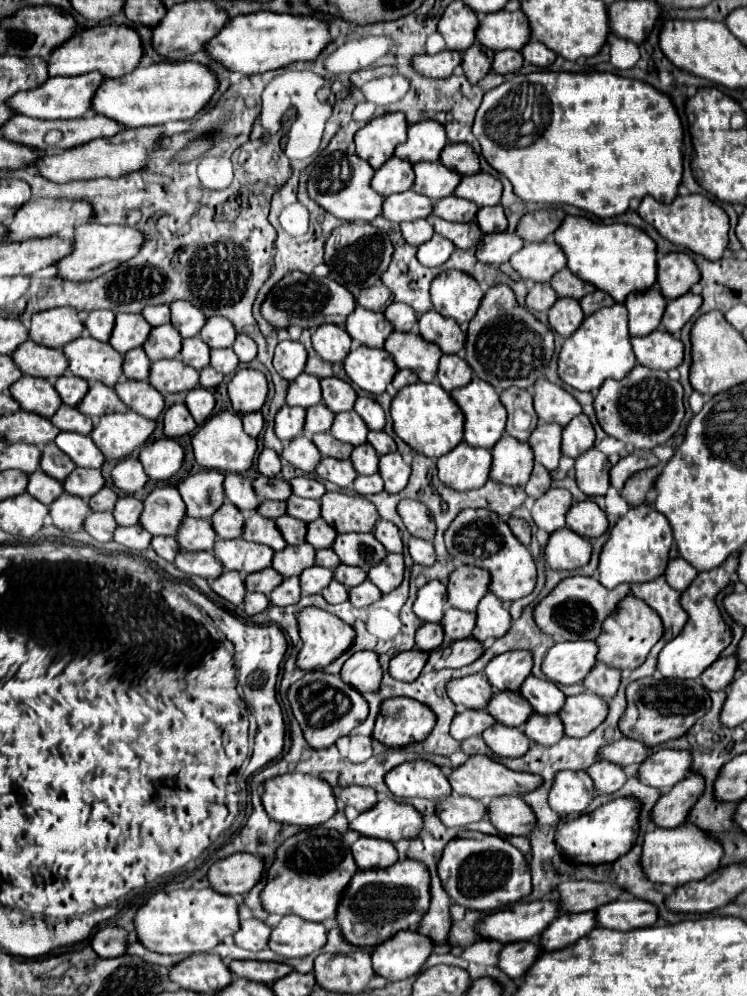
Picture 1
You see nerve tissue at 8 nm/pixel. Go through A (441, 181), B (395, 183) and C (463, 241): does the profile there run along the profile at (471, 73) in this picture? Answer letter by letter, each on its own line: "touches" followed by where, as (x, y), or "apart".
A: apart
B: apart
C: apart

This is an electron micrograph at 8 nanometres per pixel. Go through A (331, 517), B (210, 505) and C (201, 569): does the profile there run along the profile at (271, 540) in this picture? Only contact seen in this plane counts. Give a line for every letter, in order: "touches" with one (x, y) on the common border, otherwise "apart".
A: apart
B: apart
C: apart

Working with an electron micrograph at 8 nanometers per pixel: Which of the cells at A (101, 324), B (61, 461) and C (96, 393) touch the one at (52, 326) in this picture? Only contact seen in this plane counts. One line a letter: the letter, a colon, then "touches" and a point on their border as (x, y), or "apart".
A: touches (83, 323)
B: apart
C: apart

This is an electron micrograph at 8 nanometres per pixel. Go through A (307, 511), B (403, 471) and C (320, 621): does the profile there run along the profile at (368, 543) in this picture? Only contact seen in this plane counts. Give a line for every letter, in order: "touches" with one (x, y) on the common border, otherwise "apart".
A: apart
B: apart
C: apart

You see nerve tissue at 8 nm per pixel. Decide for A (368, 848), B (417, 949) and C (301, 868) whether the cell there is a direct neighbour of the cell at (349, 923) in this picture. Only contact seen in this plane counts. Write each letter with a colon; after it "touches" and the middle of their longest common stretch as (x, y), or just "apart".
A: touches (378, 867)
B: touches (393, 935)
C: touches (343, 892)

